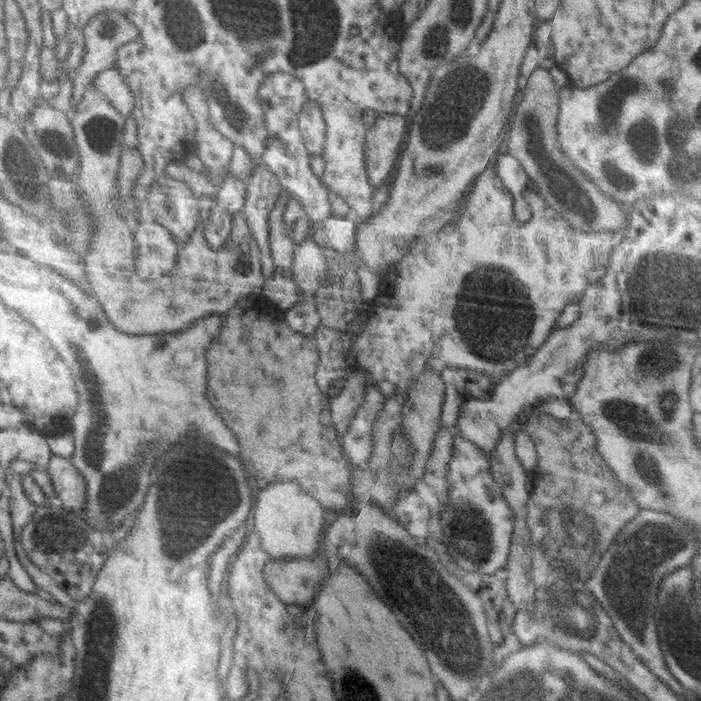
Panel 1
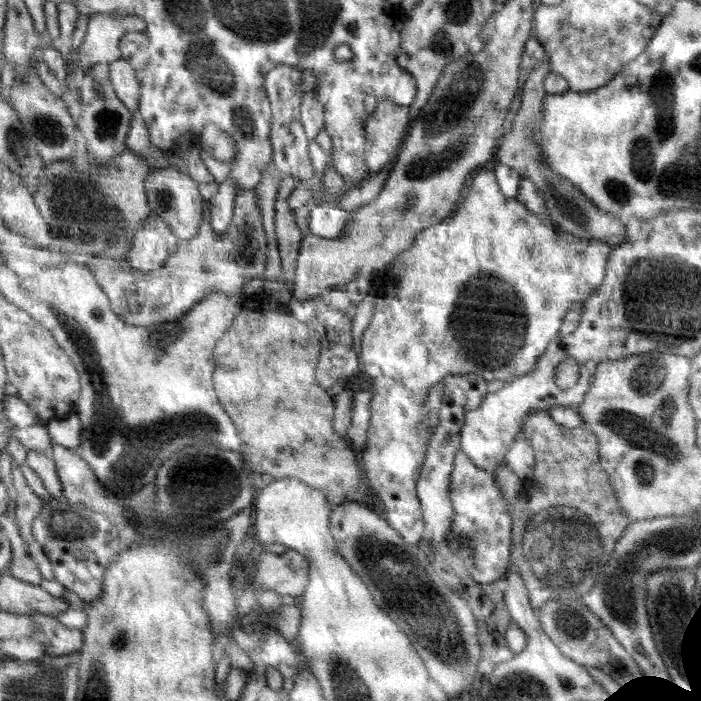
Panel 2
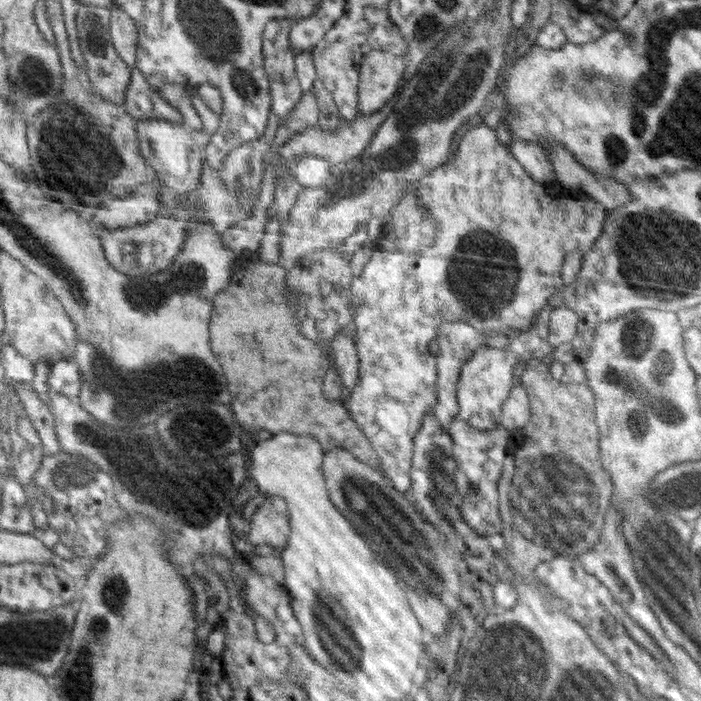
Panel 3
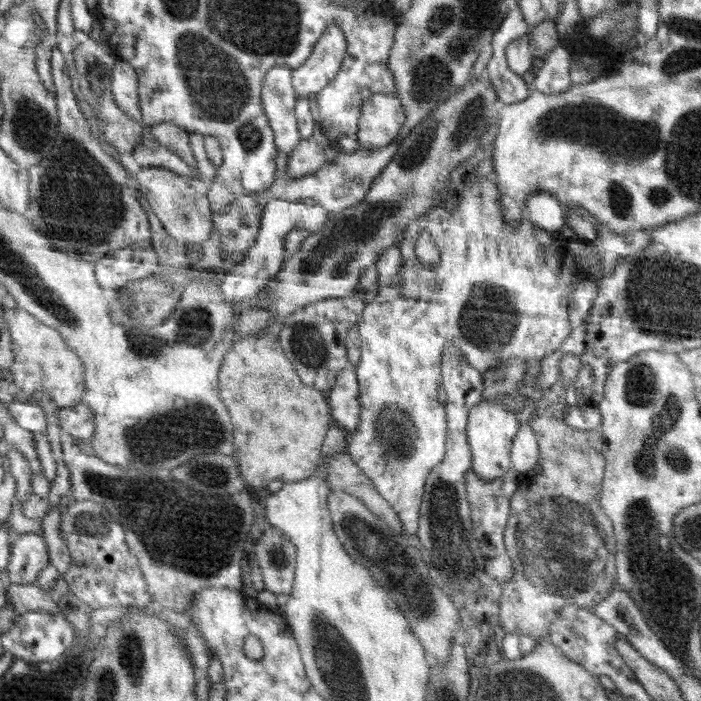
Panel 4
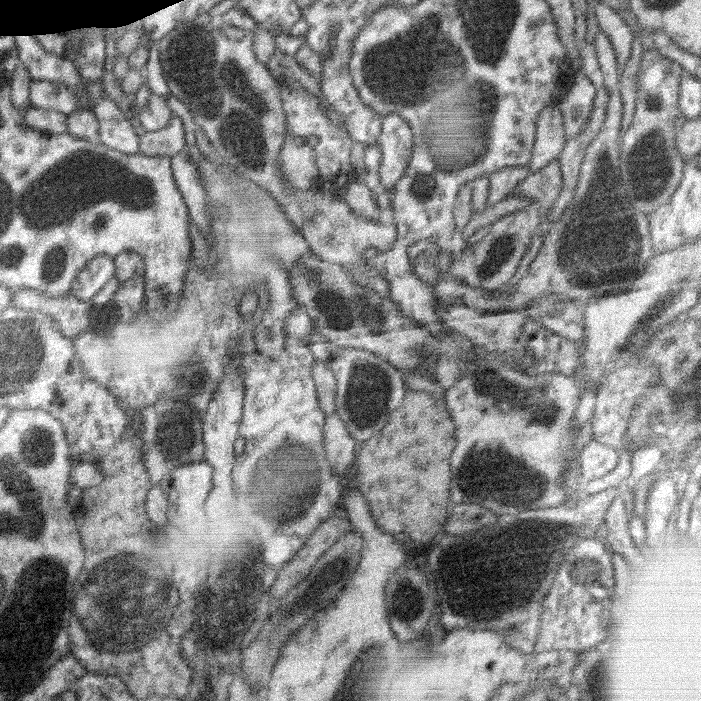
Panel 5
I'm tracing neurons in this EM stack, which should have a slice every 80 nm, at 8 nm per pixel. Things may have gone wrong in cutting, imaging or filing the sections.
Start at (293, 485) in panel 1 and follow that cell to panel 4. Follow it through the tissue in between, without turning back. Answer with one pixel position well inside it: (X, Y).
(357, 649)

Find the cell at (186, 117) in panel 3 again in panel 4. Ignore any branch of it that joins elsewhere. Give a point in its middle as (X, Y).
(170, 136)

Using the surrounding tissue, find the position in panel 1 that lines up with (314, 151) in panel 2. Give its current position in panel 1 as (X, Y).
(310, 159)

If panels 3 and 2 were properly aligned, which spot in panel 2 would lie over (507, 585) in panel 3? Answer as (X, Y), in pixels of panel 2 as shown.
(516, 630)

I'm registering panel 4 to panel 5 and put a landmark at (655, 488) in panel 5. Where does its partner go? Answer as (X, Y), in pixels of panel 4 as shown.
(26, 446)

